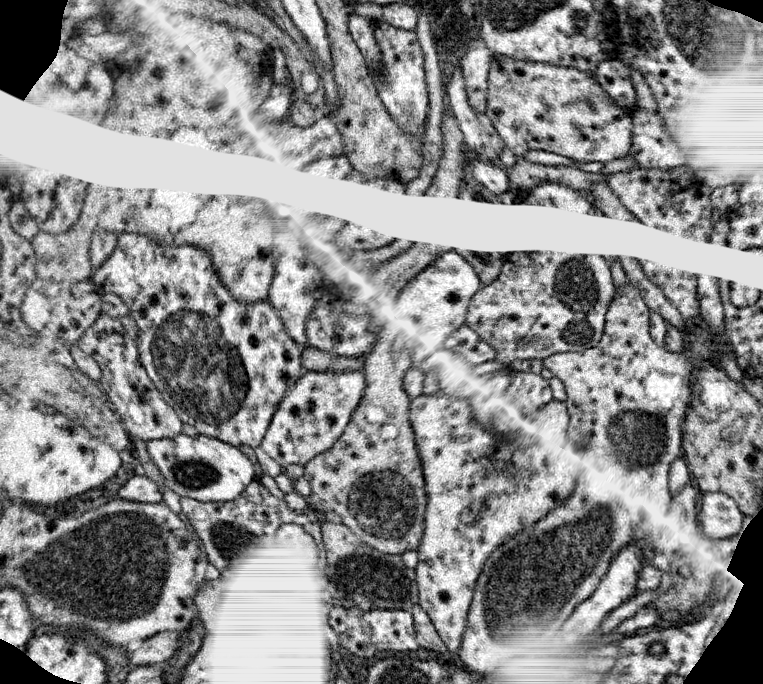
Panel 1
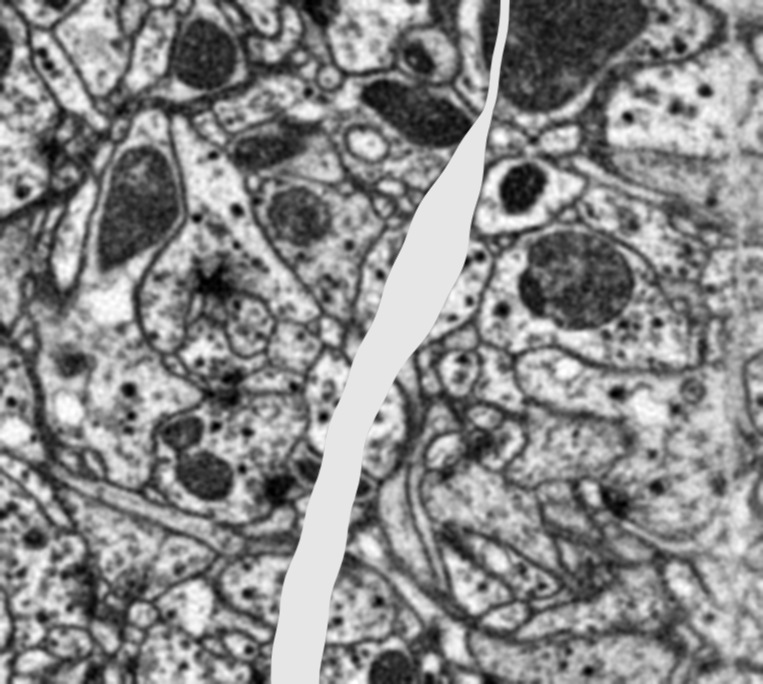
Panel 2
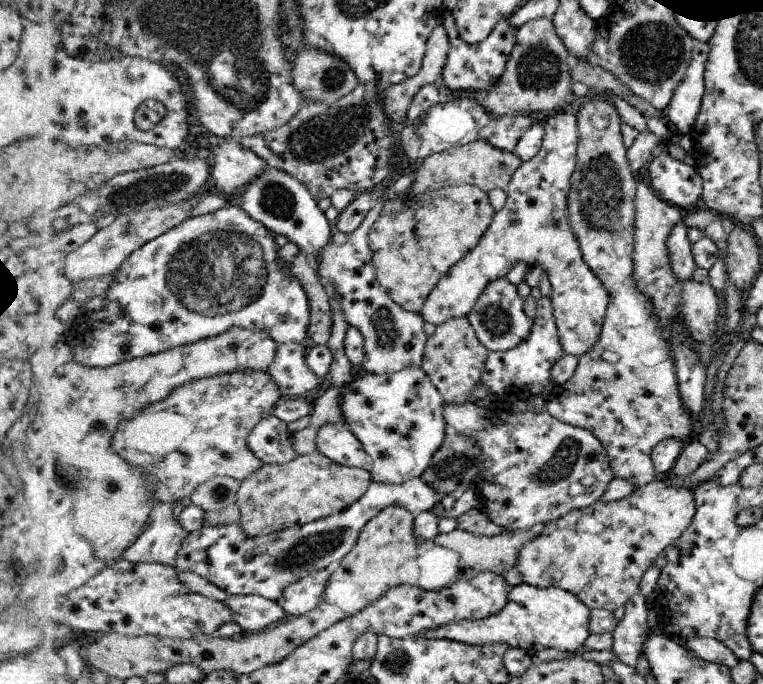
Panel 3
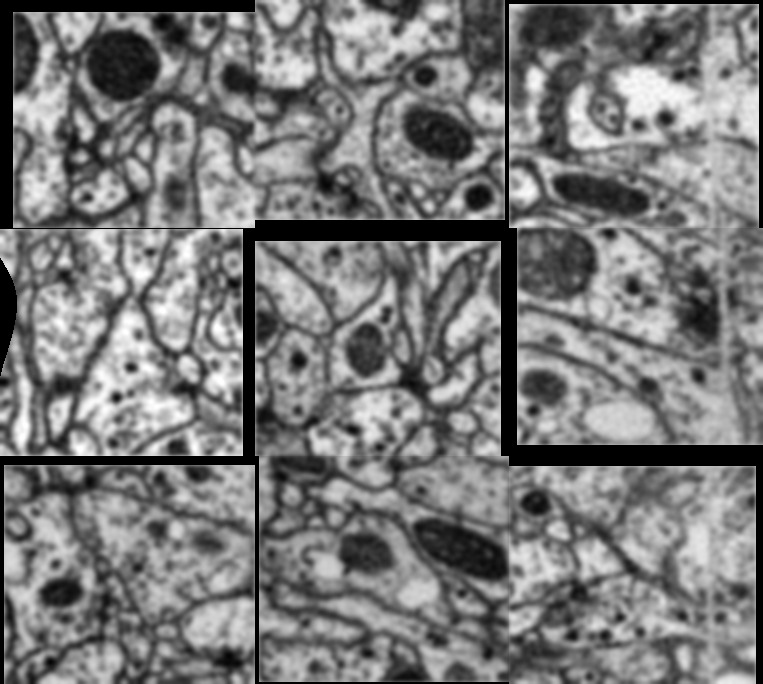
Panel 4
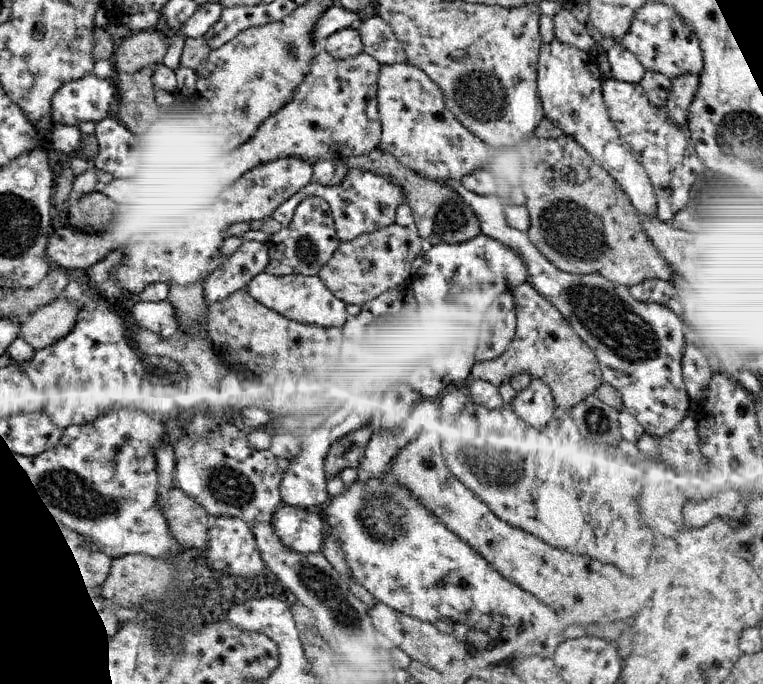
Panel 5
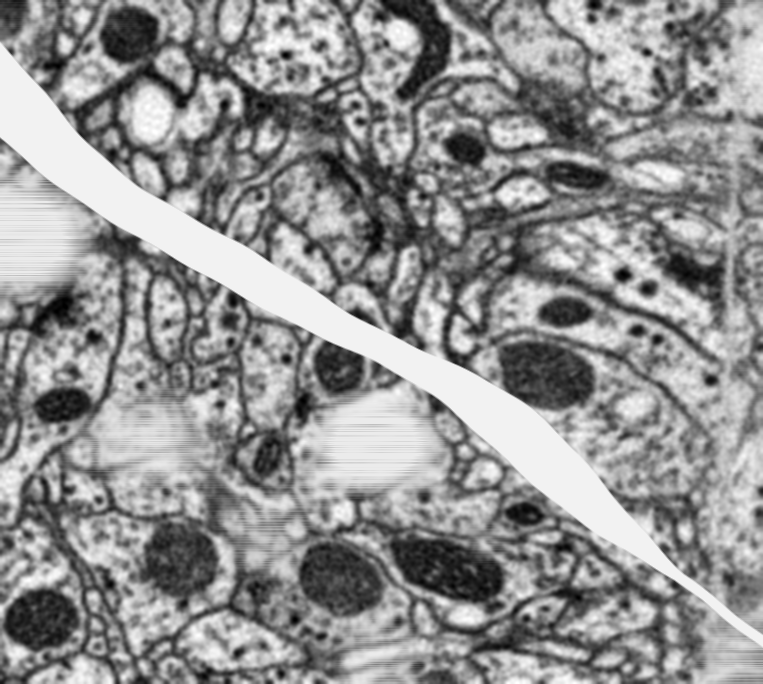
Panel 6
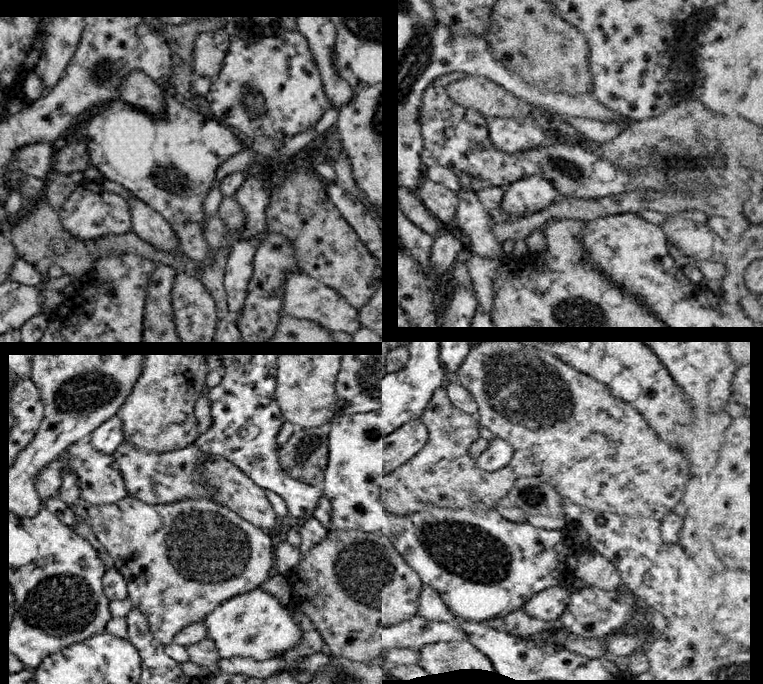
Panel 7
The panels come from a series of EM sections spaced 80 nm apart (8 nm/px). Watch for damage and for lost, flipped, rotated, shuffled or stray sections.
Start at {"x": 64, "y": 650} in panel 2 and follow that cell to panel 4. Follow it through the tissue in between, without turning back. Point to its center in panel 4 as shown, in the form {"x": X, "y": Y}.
{"x": 27, "y": 671}

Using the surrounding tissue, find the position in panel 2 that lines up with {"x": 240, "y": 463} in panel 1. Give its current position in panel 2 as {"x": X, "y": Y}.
{"x": 501, "y": 216}

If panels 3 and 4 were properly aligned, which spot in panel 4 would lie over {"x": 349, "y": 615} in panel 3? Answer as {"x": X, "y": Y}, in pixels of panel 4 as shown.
{"x": 417, "y": 613}

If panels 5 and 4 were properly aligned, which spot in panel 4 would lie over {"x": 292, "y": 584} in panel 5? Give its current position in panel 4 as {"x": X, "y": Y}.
{"x": 560, "y": 166}

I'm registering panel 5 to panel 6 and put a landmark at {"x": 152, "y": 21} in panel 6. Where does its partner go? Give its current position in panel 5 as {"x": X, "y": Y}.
{"x": 7, "y": 249}

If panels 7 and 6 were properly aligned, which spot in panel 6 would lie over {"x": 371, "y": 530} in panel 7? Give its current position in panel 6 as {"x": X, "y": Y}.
{"x": 337, "y": 536}

